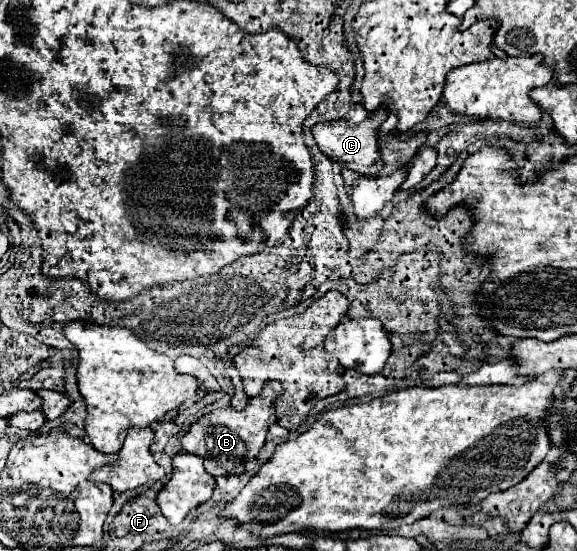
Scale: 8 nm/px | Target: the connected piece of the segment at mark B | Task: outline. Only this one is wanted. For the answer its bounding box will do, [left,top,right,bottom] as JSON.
[179,381,283,477]

